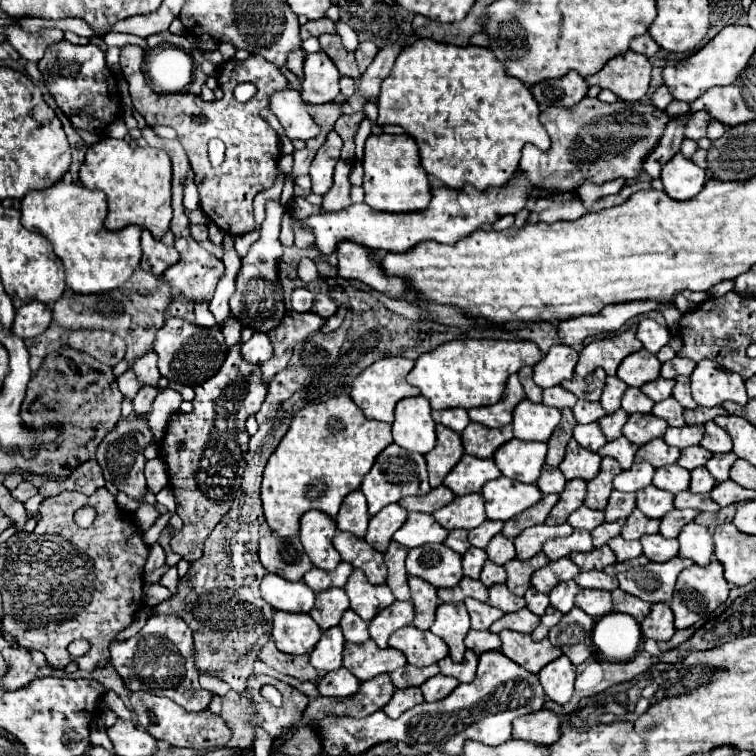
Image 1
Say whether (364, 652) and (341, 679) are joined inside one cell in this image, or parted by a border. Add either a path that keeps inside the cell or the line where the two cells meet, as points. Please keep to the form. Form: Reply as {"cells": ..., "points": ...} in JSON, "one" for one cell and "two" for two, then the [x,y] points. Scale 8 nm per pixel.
{"cells":"two","points":[[342,666],[345,667],[345,669],[348,669],[353,675],[355,675],[355,677],[357,677],[357,679],[360,680],[360,682]]}

